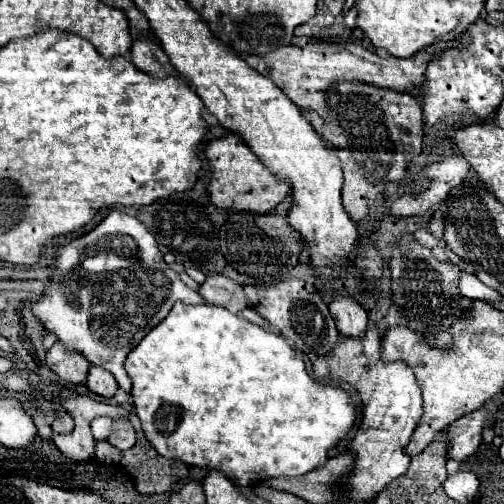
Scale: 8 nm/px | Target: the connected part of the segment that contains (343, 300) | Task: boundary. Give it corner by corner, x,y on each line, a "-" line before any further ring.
339,296
329,304
331,316
341,336
361,338
367,332
367,312
349,296

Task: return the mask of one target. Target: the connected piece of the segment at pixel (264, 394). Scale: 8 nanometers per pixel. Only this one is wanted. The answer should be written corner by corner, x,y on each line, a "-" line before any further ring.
177,302
171,312
167,314
167,318
163,322
159,322
125,358
125,370
131,376
131,396
133,396
133,406
137,416
141,418
143,424
143,432
147,436
147,440
153,444
153,448
167,458
175,458
181,460
185,464
191,466
199,466
199,468
213,468
213,470
221,470
223,474
227,474
229,478
239,480
241,486
255,486
259,482
263,482
263,478
277,478
277,476
303,476
307,472
311,472
313,468
325,464
329,450
351,430
353,422
355,422
355,406
349,398
347,392
343,392
341,388
335,386
327,386
327,384
317,384
305,370
305,362
303,358
287,344
287,340
281,334
269,332
257,324
247,322
245,318
231,314
229,310
221,308
221,306
209,306
209,304
199,304
199,306
185,306
181,302

